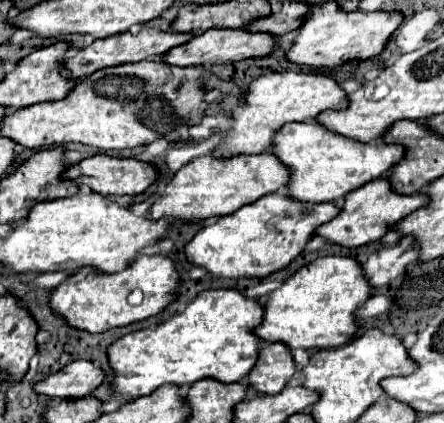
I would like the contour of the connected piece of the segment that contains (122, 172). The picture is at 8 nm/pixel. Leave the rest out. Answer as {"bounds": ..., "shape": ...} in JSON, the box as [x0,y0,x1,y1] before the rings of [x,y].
{"bounds":[64,155,156,195],"shape":[[[96,155],[88,157],[76,165],[70,165],[64,175],[64,181],[72,181],[76,185],[88,185],[94,193],[100,195],[138,195],[156,179],[156,169],[150,163],[142,163],[136,159],[120,159],[120,157],[108,157],[108,155]]]}

